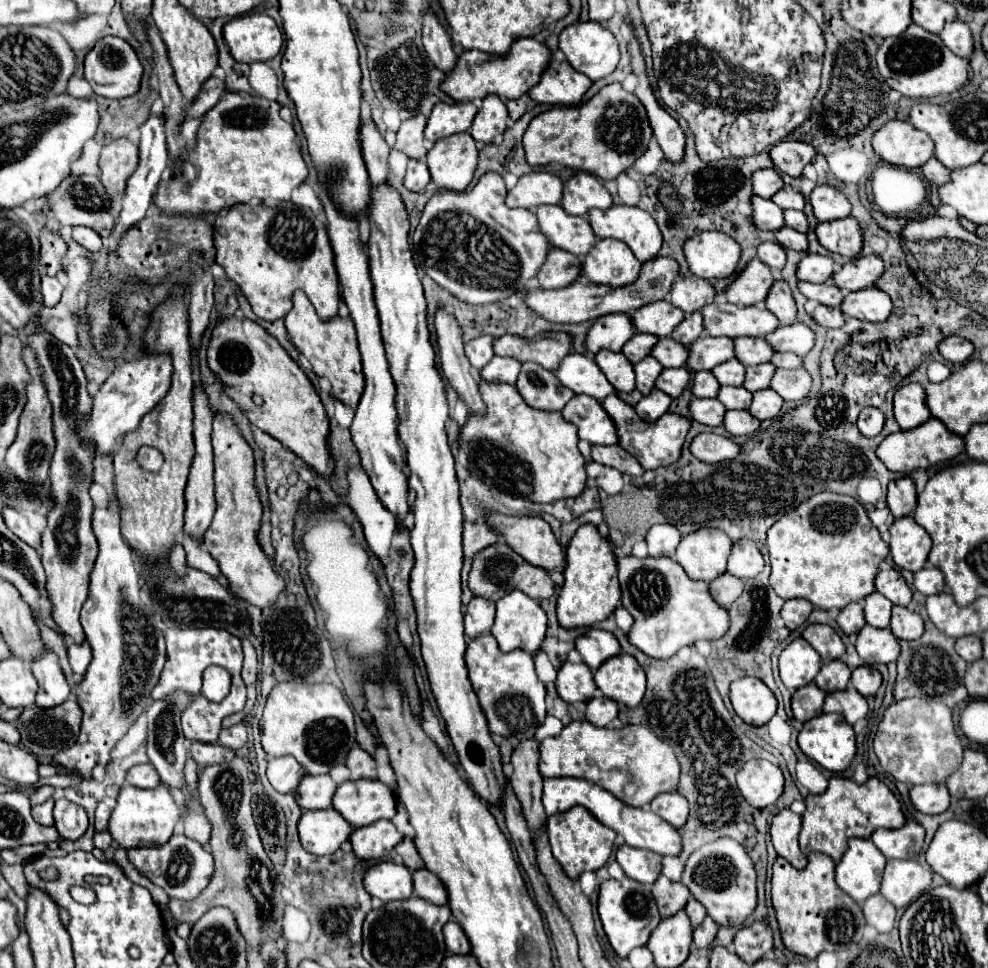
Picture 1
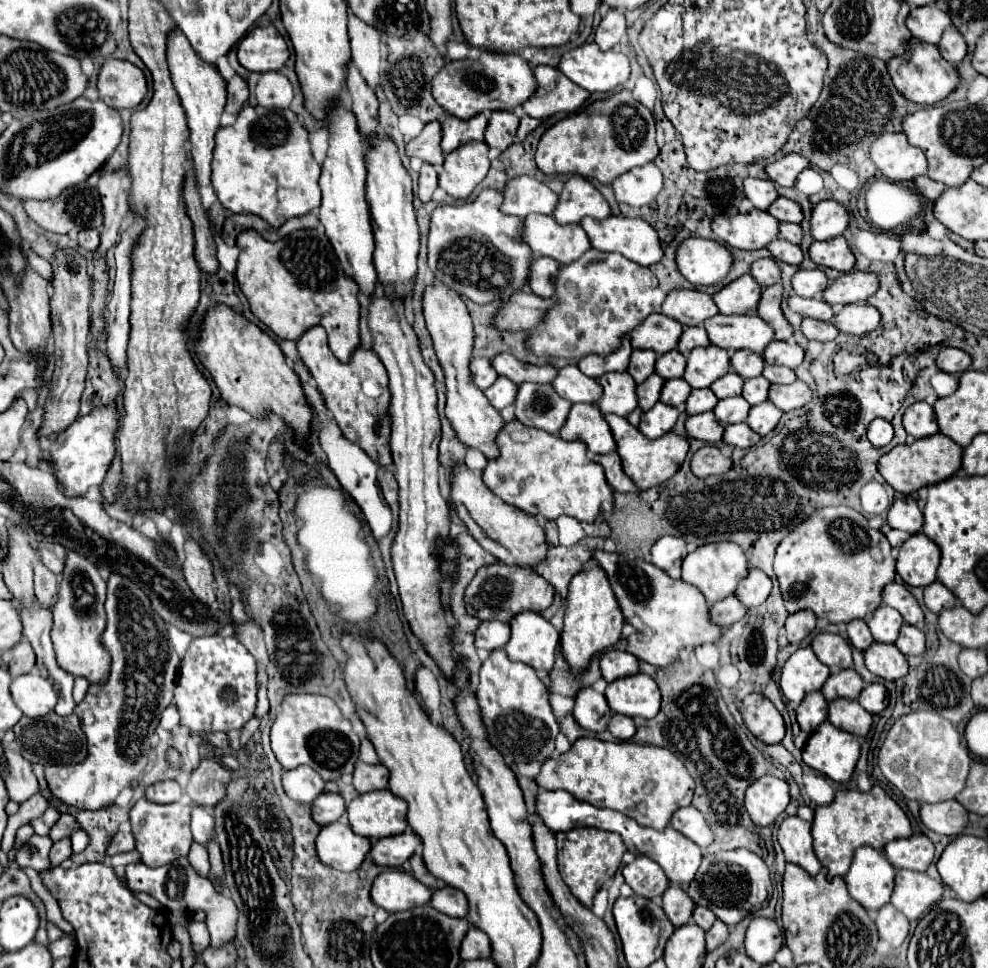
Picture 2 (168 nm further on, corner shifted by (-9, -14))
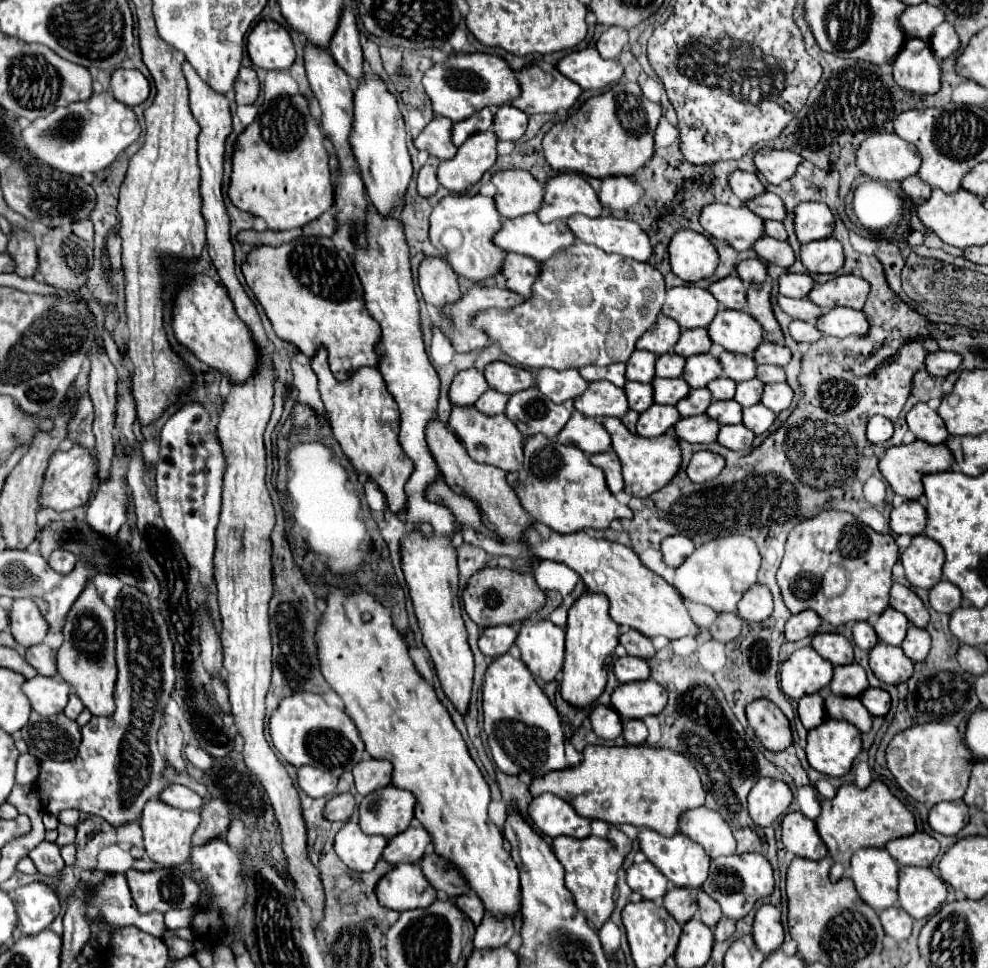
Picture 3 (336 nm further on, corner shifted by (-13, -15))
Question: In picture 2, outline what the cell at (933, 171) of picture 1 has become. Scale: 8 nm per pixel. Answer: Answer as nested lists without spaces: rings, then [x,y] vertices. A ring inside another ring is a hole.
[[[919,176],[919,178],[915,178],[913,180],[915,182],[915,188],[917,188],[917,192],[921,194],[921,196],[925,196],[927,200],[933,200],[933,198],[937,198],[943,190],[945,190],[945,186],[941,184],[941,182],[935,182],[935,180],[931,180],[929,176]]]

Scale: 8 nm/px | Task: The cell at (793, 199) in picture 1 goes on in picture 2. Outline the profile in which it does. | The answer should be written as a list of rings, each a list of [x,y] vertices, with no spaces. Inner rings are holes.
[[[777,198],[769,208],[767,212],[777,218],[779,222],[795,222],[799,224],[803,220],[803,214],[801,214],[801,208],[795,200],[789,200],[789,198]]]

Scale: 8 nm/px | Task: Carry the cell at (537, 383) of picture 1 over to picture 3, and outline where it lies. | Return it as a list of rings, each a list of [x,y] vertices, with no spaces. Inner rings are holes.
[[[531,387],[509,397],[505,415],[517,425],[517,429],[525,437],[543,433],[549,439],[555,439],[563,425],[569,421],[573,409],[573,401],[557,405],[551,399],[545,399],[545,395],[537,391],[537,387]]]

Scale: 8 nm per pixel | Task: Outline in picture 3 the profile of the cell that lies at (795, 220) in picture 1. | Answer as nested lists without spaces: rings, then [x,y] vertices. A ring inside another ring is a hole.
[[[765,221],[765,235],[775,237],[779,241],[787,241],[787,231],[779,221]]]

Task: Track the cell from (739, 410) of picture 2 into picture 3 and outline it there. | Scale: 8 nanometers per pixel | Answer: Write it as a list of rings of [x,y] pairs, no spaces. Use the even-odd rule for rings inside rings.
[[[713,401],[709,405],[707,415],[715,419],[719,425],[729,425],[729,423],[741,423],[741,411],[743,407],[737,401]]]

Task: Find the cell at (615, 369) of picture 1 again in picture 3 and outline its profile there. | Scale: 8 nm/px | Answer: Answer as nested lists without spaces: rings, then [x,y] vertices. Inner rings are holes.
[[[609,381],[589,383],[585,395],[575,399],[575,409],[587,417],[623,417],[629,411],[627,395]]]

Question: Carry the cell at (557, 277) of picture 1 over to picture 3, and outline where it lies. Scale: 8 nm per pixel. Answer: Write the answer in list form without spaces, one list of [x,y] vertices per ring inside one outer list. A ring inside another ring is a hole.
[[[517,253],[507,255],[507,259],[503,263],[503,271],[501,271],[501,275],[507,281],[507,289],[511,289],[523,297],[531,295],[531,287],[539,273],[541,273],[539,261],[529,259],[527,255],[517,255]]]

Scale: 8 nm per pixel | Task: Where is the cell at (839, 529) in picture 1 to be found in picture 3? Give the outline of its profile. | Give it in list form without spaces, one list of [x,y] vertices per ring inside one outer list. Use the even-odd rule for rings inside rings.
[[[823,511],[799,523],[787,537],[785,557],[777,571],[777,583],[789,611],[813,609],[833,627],[847,621],[869,621],[889,605],[891,569],[899,549],[891,535],[883,535],[861,523],[847,511]]]

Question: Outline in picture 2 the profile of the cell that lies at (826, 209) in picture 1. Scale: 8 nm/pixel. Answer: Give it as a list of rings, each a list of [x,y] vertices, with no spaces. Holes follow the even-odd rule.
[[[821,200],[811,210],[811,236],[813,240],[829,240],[847,230],[849,218],[845,208],[835,200]]]

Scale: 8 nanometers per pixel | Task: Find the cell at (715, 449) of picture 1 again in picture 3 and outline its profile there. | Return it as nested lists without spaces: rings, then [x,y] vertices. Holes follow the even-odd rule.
[[[699,451],[691,457],[689,467],[687,467],[687,475],[695,483],[703,483],[703,481],[715,479],[723,467],[725,467],[725,459],[719,453]]]

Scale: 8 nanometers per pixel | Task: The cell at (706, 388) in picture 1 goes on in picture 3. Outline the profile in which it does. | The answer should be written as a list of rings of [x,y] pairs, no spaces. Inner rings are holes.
[[[691,389],[689,395],[685,399],[681,399],[681,403],[677,403],[677,411],[681,413],[681,417],[701,415],[707,411],[711,401],[713,401],[713,397],[711,397],[709,389]]]

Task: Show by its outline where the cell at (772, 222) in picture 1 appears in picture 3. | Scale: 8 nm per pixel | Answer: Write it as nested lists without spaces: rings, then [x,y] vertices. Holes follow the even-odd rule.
[[[707,205],[703,207],[699,221],[711,237],[727,241],[735,251],[753,249],[765,235],[765,221],[745,205]]]

